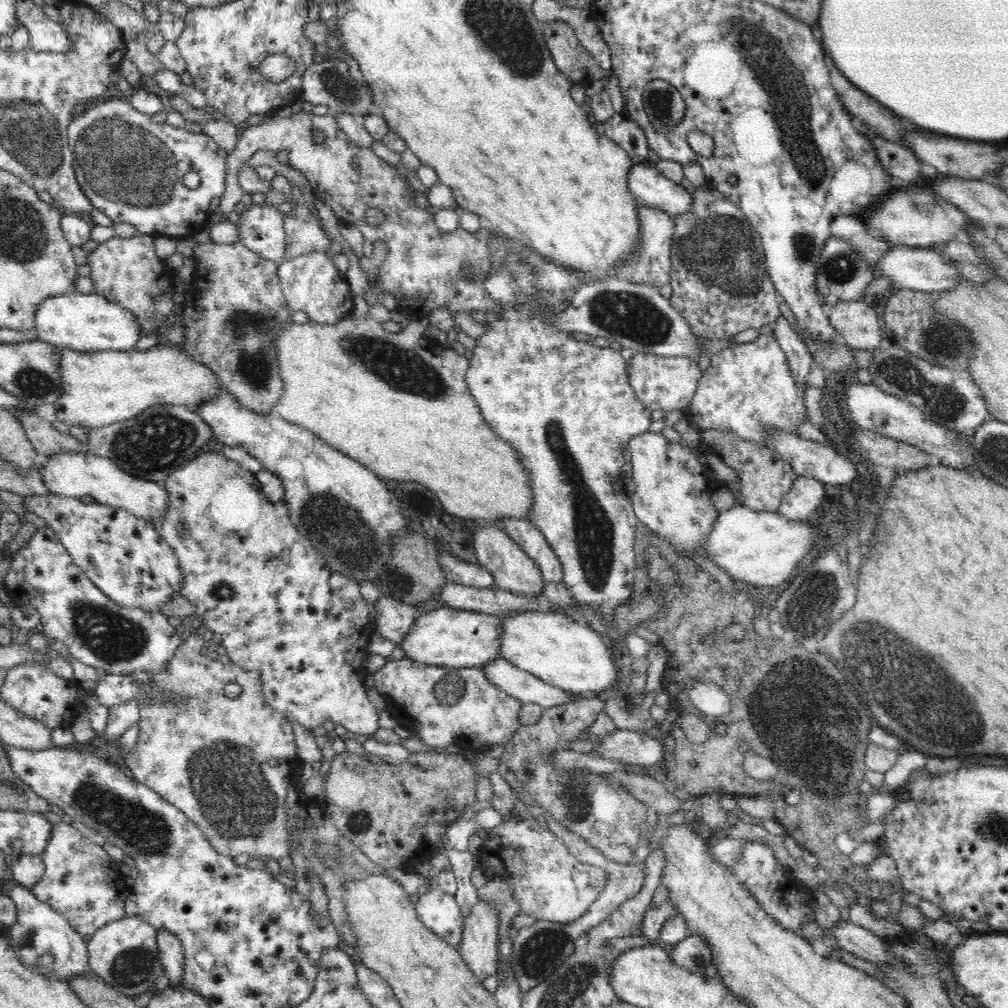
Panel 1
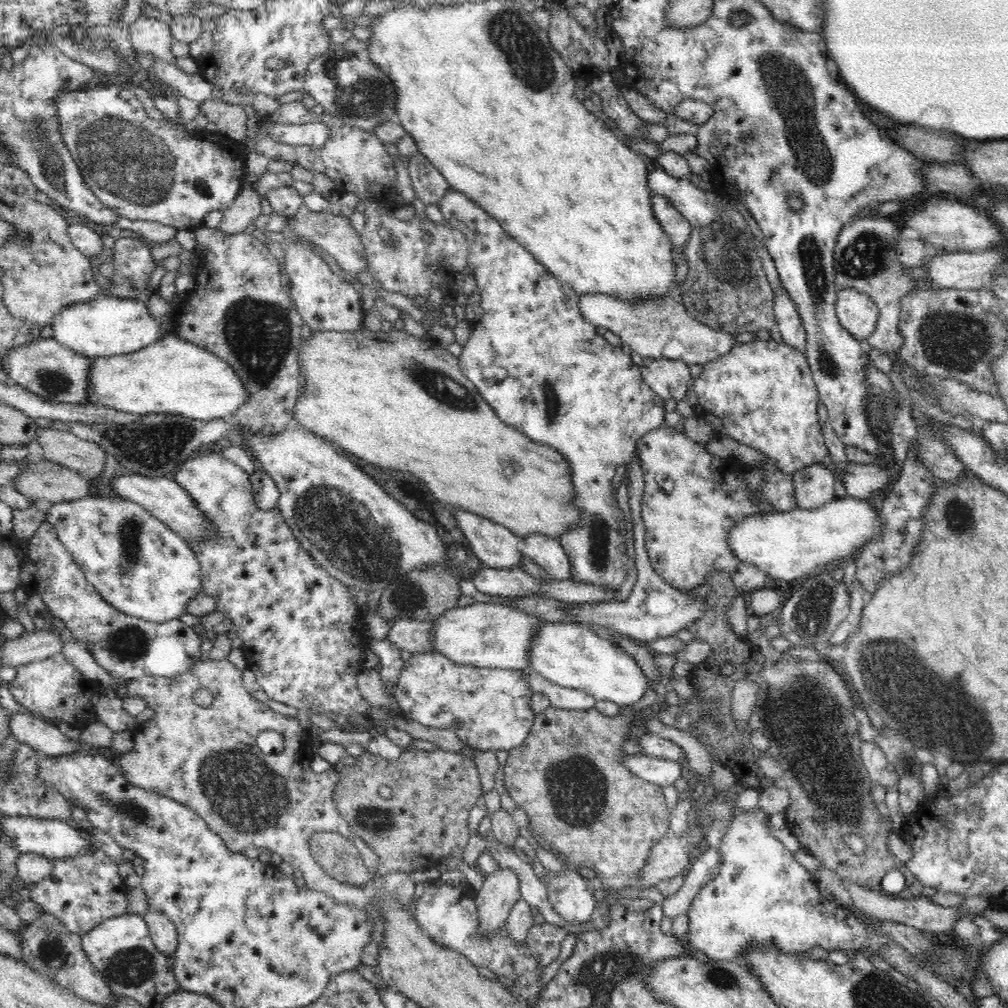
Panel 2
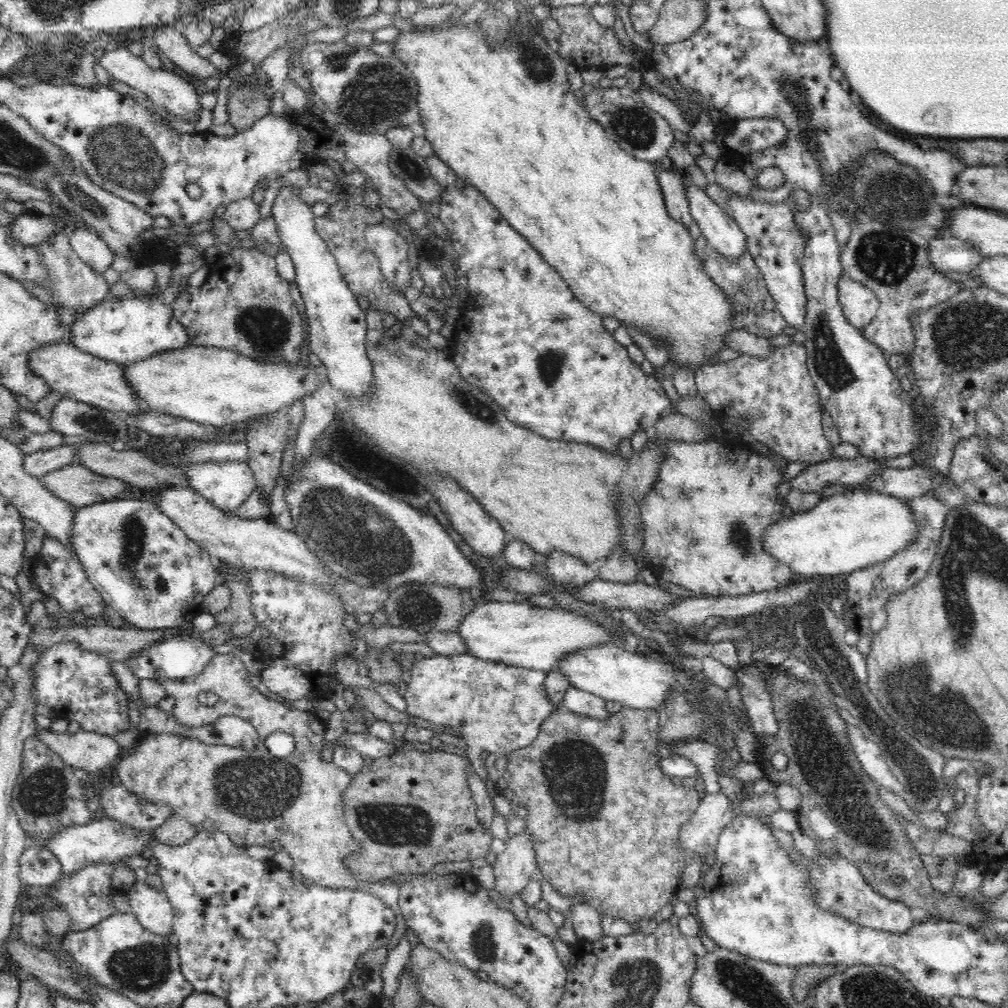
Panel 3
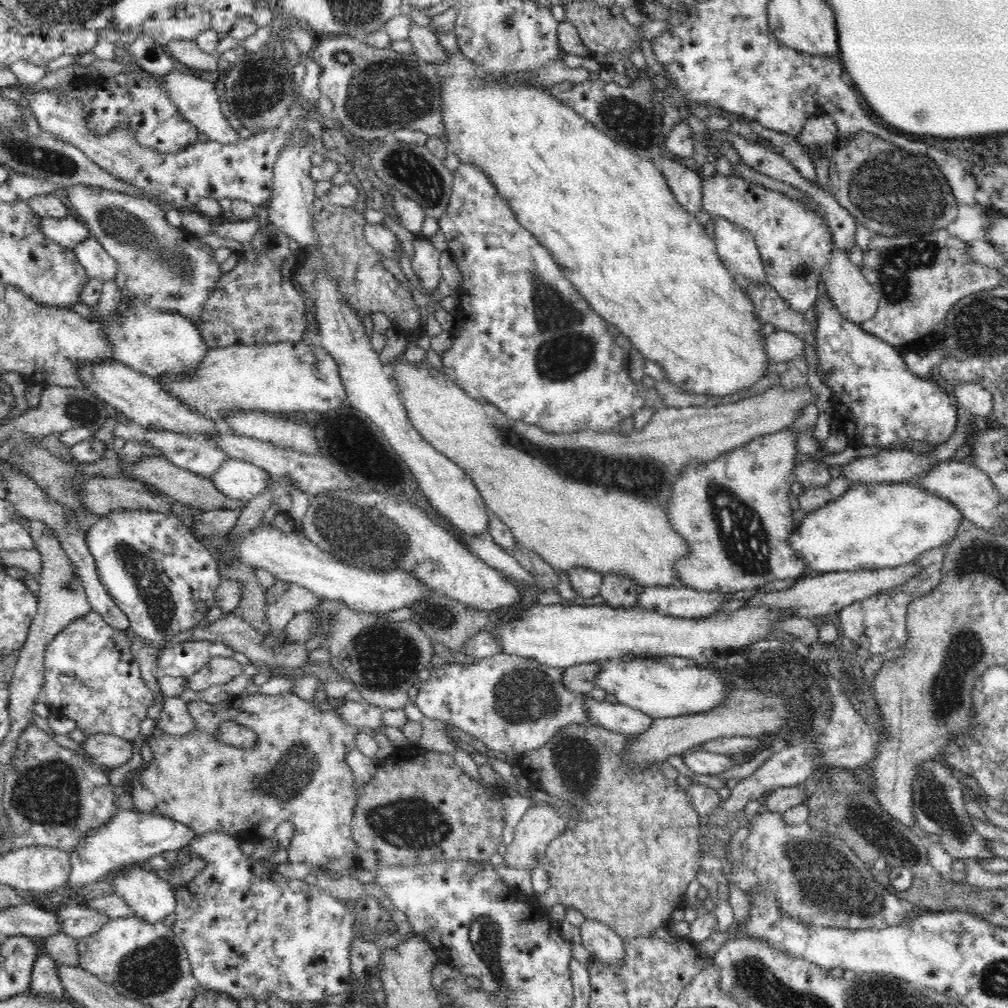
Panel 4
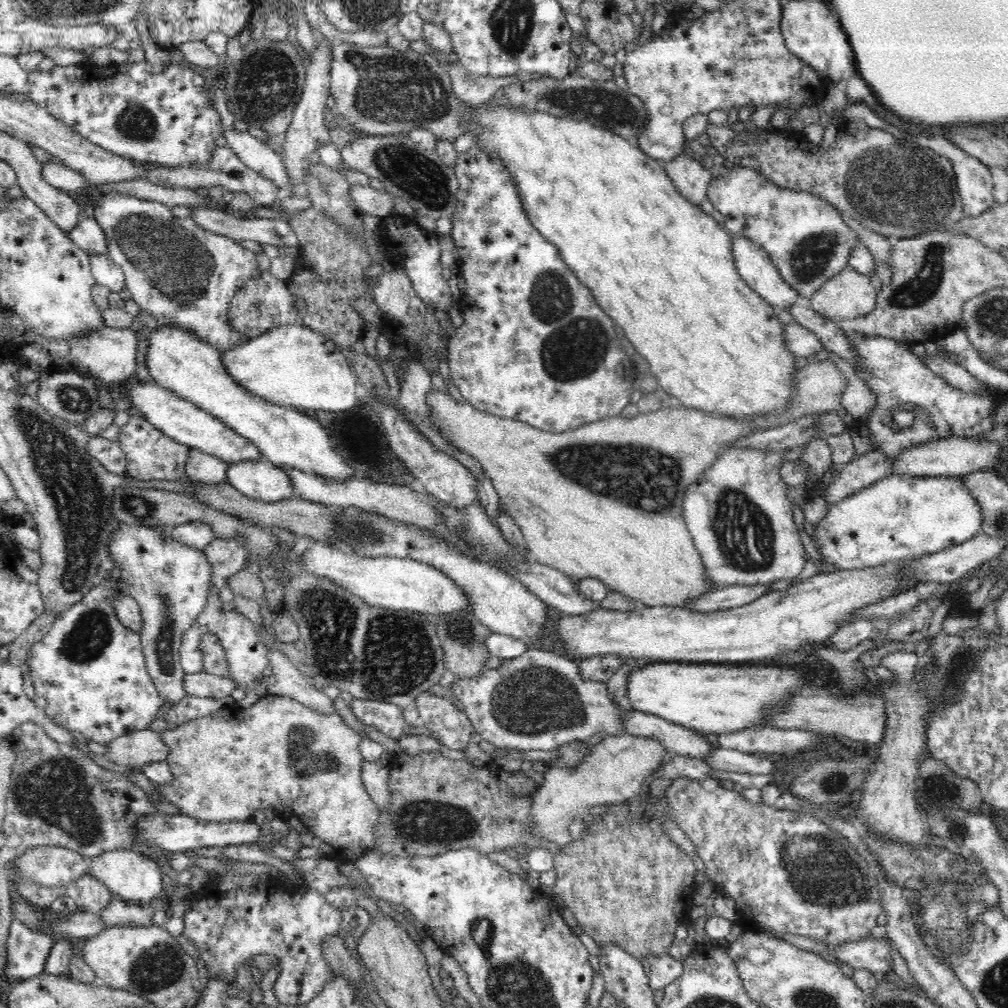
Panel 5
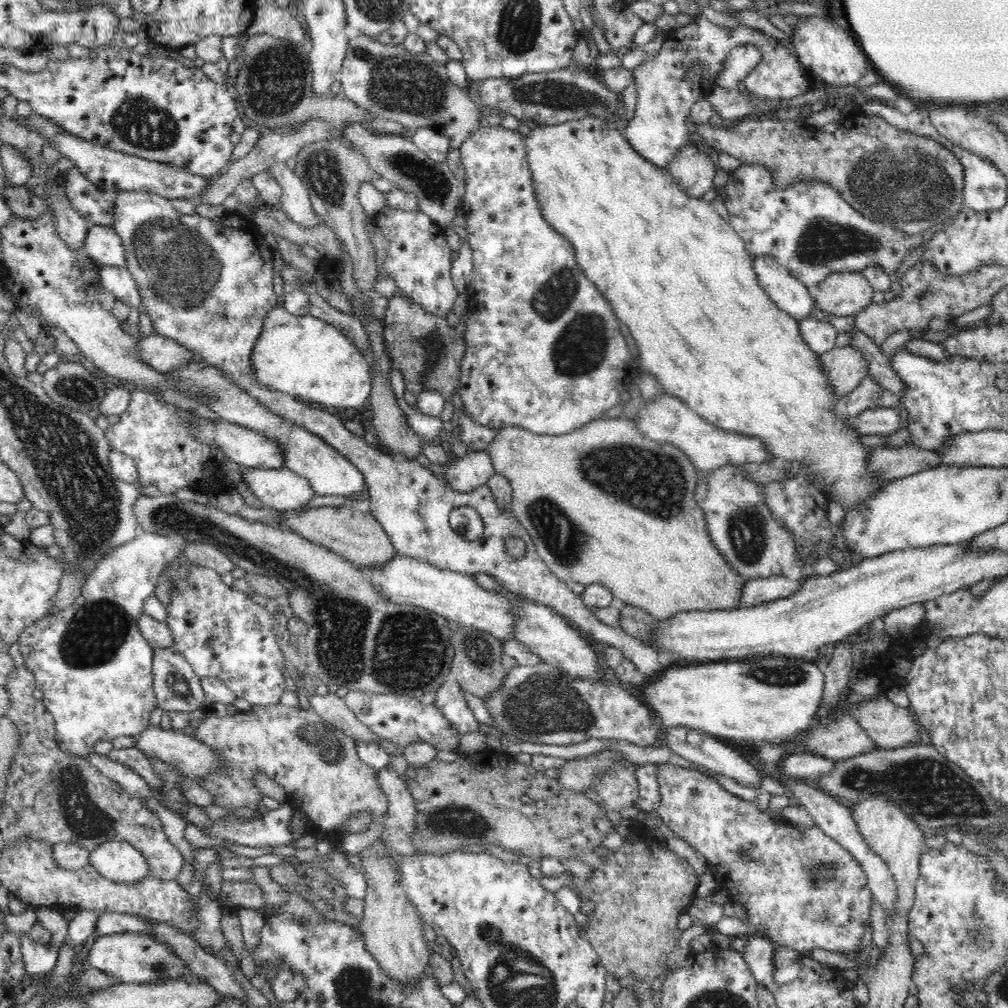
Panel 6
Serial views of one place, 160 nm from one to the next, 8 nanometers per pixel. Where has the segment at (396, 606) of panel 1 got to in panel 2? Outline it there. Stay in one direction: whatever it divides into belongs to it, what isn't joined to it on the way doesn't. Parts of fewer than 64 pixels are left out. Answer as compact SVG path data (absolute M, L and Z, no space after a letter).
M398 617L389 622L387 639L399 649L411 653L432 652L433 648L432 622Z

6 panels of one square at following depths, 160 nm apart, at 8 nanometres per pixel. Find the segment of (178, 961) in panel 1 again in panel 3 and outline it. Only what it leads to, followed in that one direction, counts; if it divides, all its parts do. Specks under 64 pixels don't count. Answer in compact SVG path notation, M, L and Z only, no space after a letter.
M136 882L126 895L129 910L144 928L158 936L168 937L172 934L175 912L163 890L158 891L146 882Z

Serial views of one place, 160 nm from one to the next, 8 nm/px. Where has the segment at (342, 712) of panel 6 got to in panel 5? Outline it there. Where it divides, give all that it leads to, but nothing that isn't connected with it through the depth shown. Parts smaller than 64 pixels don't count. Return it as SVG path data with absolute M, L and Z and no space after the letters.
M270 649L268 668L272 668L276 683L269 686L268 694L289 696L292 700L302 703L306 708L311 708L322 714L336 713L333 700L321 690L309 685L301 668L290 662L290 658L280 650Z

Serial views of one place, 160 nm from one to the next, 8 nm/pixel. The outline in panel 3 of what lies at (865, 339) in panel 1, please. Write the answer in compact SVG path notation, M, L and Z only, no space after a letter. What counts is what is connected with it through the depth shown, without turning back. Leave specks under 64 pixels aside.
M841 276L838 284L838 296L846 320L854 328L866 328L877 317L879 298L857 280Z

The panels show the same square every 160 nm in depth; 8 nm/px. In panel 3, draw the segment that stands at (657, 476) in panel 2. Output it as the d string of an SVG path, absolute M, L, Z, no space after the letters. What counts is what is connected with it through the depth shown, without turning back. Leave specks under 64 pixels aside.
M672 439L663 448L663 461L657 474L657 481L653 484L653 488L648 492L646 498L641 500L639 504L641 519L644 526L644 552L648 555L648 569L663 578L665 581L673 582L676 586L682 586L692 592L692 594L711 595L711 596L741 596L751 593L769 592L779 588L792 576L792 569L786 564L774 559L768 552L764 552L763 536L766 528L772 523L782 520L782 510L786 506L783 498L776 491L776 486L788 480L782 478L784 467L778 467L770 455L763 454L764 451L756 453L749 450L738 450L732 448L732 444L723 444L721 441L702 441L702 442L684 442L674 441Z

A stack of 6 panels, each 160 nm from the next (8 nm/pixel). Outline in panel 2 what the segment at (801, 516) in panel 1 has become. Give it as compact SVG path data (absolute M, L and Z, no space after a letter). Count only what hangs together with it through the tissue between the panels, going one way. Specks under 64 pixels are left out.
M824 463L801 468L792 475L798 508L820 508L836 498L835 475Z

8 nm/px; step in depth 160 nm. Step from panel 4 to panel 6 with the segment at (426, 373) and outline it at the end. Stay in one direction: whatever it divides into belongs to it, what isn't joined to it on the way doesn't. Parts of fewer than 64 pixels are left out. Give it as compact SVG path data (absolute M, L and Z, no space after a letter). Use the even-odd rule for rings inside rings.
M850 345L823 352L819 355L819 362L831 380L833 394L838 397L852 392L868 377L868 361ZM620 416L615 418L602 417L585 424L578 430L560 436L537 435L535 432L512 425L497 428L495 432L496 437L485 451L490 455L495 474L505 476L512 487L514 506L511 507L511 512L529 532L536 552L559 580L569 584L580 583L585 587L598 583L613 593L616 603L640 608L648 612L656 621L690 611L714 611L742 607L740 596L742 596L742 588L747 580L732 571L732 567L722 557L722 552L718 551L716 545L710 541L704 513L694 500L696 480L698 480L700 472L690 457L676 445L644 437L638 429L636 418L628 419Z

